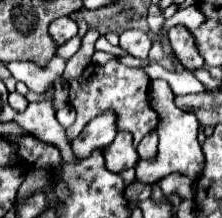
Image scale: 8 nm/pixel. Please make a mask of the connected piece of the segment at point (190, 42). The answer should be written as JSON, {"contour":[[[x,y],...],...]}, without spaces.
{"contour":[[[182,24],[172,26],[168,30],[168,40],[170,40],[170,46],[172,46],[176,58],[184,64],[184,68],[194,70],[194,68],[204,66],[204,60],[196,48],[196,40],[186,26],[182,26]]]}

